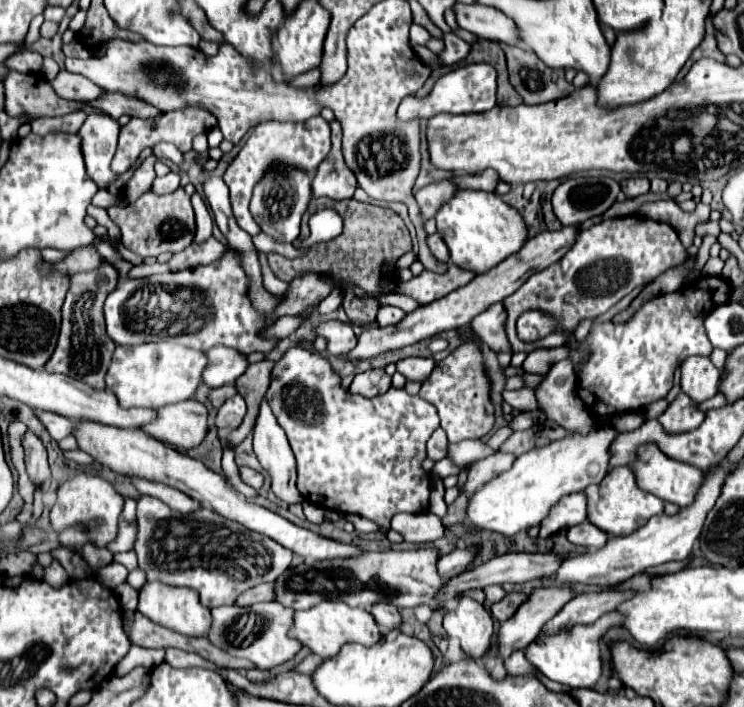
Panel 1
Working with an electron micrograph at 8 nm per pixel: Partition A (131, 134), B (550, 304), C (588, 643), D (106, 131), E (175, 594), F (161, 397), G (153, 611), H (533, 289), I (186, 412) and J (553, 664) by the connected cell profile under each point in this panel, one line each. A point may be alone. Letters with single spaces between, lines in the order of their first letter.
A
B H
C J
D
E G
F
I

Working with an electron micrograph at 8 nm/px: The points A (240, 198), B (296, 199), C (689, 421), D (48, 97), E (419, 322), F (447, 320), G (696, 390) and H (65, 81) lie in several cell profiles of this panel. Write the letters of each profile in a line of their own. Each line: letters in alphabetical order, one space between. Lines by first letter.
A
B
C
D
E F
G
H

